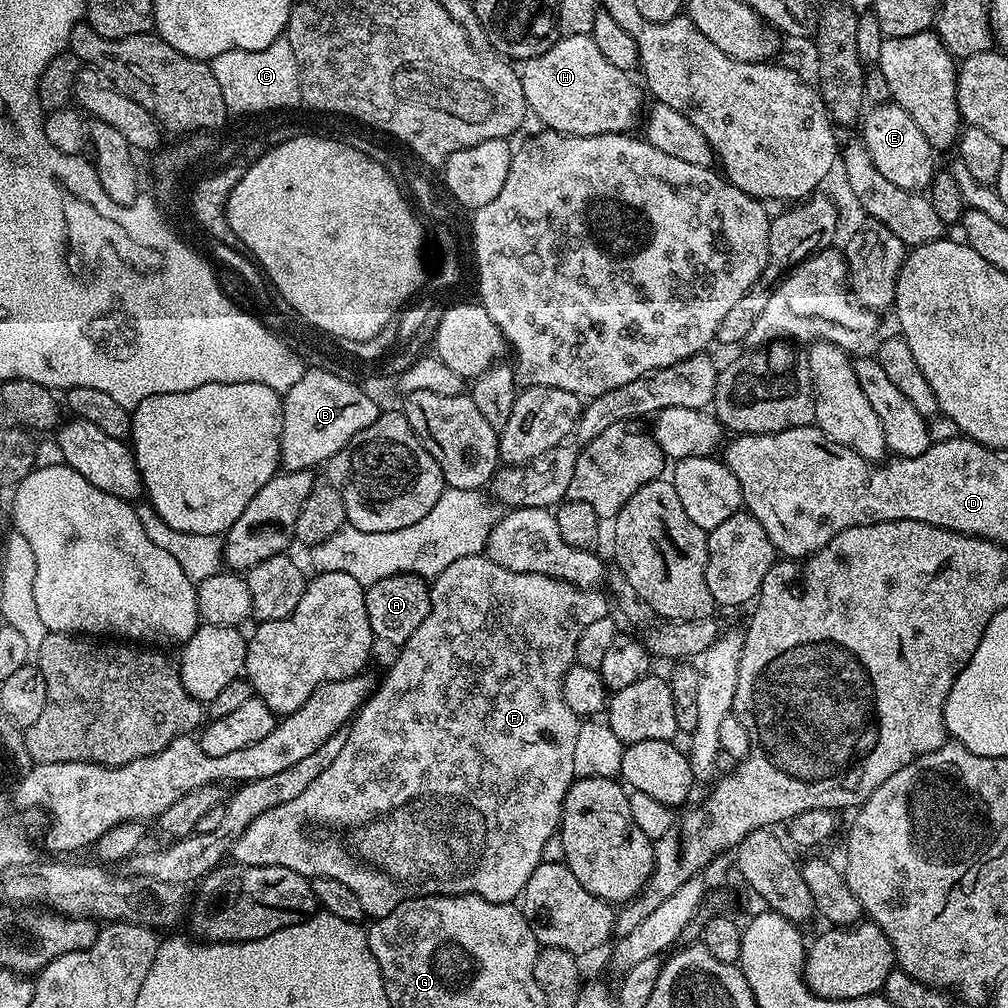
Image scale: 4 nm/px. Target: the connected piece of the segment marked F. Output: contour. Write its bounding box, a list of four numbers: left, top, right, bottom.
[230,554,610,918]

